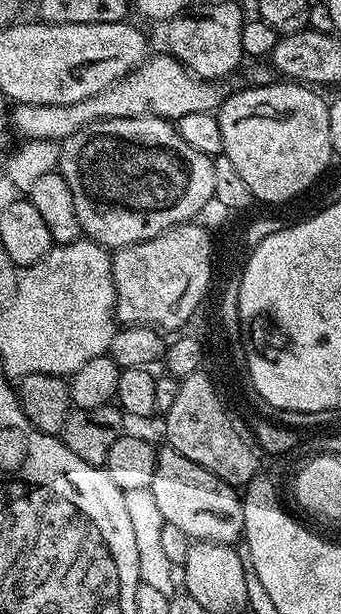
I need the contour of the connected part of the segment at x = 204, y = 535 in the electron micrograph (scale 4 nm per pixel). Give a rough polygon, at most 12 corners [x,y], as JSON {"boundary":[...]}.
{"boundary":[[181,452],[155,455],[150,490],[192,540],[235,544],[240,491]]}

